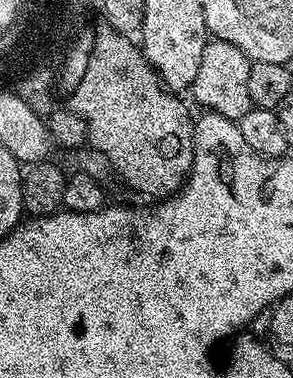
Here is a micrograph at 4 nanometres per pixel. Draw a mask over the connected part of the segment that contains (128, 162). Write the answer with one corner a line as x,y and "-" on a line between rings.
104,28
104,31
95,35
95,41
90,47
92,55
88,58
88,74
84,74
80,78
80,83
76,86
76,91
72,94
72,103
70,109
78,116
84,118
86,128
88,129
87,141
92,144
93,148
116,169
116,174
132,189
137,190
140,194
149,194
149,199
163,200
171,198
181,186
188,180
188,174
192,171
192,132
194,129
193,115
188,115
188,110
163,86
161,75
158,73
155,66
149,62
143,49
129,35
116,33
111,28

